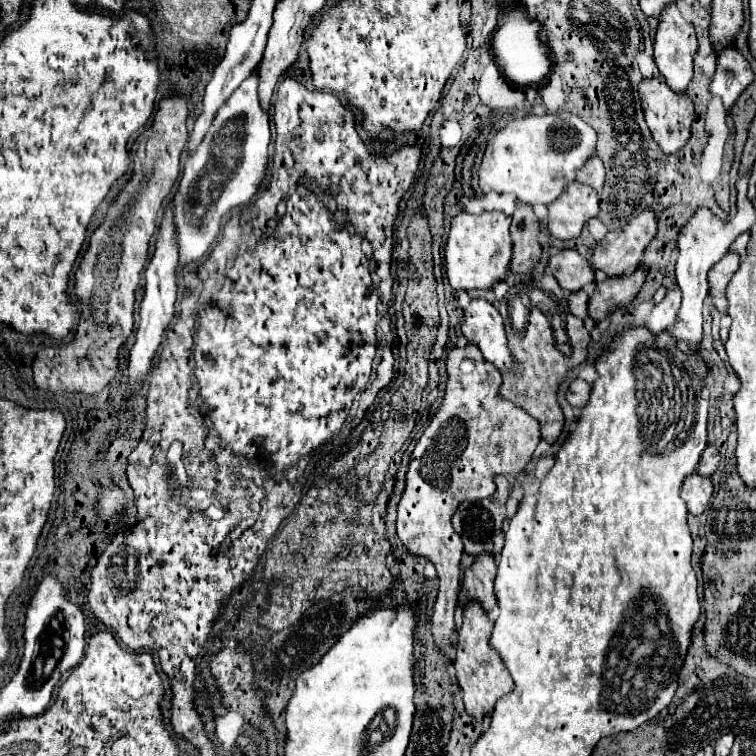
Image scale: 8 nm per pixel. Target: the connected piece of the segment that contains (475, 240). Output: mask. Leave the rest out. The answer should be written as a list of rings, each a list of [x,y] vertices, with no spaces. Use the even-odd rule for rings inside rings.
[[[484,211],[480,215],[460,213],[452,219],[450,235],[446,241],[446,275],[454,291],[488,291],[496,283],[506,281],[512,261],[512,239],[508,233],[510,217],[498,211]]]

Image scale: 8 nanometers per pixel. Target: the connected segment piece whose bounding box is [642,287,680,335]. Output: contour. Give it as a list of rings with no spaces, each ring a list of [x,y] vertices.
[[[678,287],[676,289],[670,289],[666,299],[662,303],[658,303],[650,315],[644,319],[644,327],[652,333],[652,335],[660,335],[664,329],[668,329],[674,319],[676,319],[676,313],[680,309],[680,291]]]

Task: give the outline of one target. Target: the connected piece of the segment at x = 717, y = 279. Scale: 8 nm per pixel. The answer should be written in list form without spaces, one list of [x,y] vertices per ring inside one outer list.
[[[726,253],[708,273],[708,283],[710,283],[710,297],[714,301],[714,307],[724,311],[728,307],[726,303],[726,285],[732,279],[732,275],[738,269],[738,255]]]

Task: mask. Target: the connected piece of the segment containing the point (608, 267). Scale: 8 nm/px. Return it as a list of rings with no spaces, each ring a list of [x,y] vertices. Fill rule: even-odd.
[[[644,209],[624,227],[610,231],[594,249],[592,267],[610,277],[626,275],[636,269],[644,257],[648,243],[658,233],[658,217],[652,209]]]

